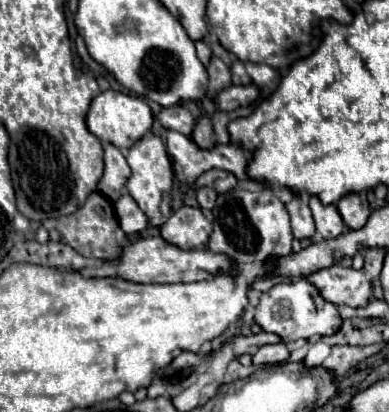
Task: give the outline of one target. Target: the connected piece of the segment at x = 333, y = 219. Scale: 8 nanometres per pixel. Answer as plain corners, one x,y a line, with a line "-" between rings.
311,197
309,207
313,211
316,232
323,239
335,239
345,231
345,223
335,205
321,205
317,197

